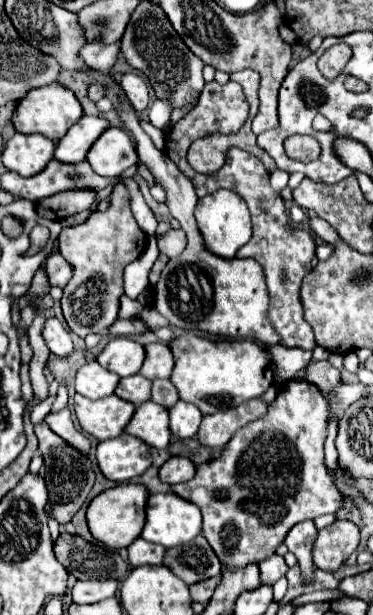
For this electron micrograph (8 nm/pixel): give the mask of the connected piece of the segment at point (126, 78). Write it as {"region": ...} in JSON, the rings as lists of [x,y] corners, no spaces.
{"region":[[[133,72],[121,76],[121,88],[135,110],[145,110],[150,102],[147,84]]]}

